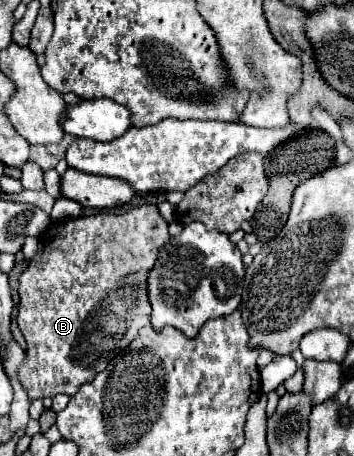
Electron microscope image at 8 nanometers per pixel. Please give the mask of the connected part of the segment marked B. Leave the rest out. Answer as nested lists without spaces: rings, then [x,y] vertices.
[[[154,204],[138,206],[120,214],[92,214],[70,220],[58,238],[42,244],[42,250],[20,274],[18,328],[26,340],[24,362],[18,380],[28,392],[28,400],[54,398],[56,394],[74,396],[84,382],[102,372],[108,362],[124,350],[142,326],[150,324],[150,302],[146,296],[146,274],[156,262],[158,248],[170,240],[168,224]]]

